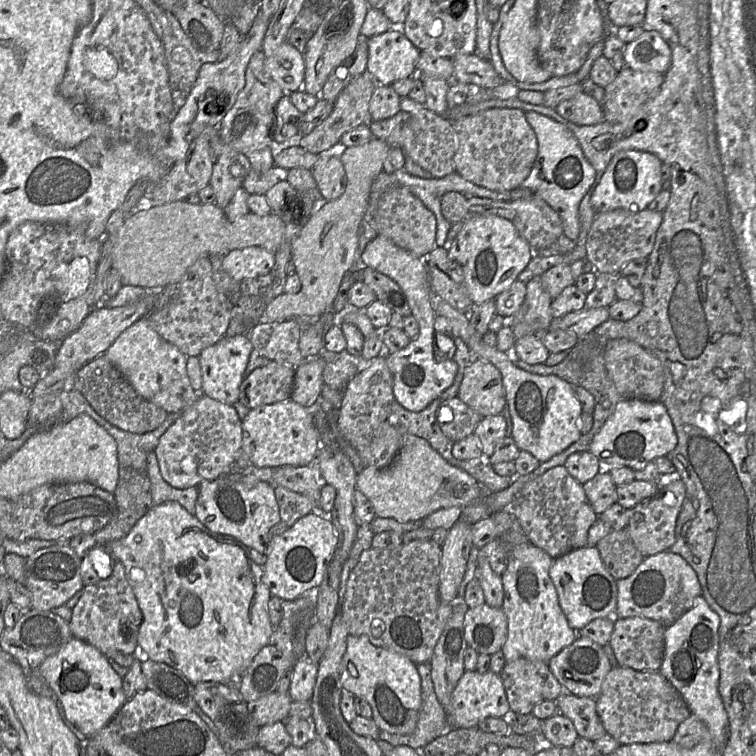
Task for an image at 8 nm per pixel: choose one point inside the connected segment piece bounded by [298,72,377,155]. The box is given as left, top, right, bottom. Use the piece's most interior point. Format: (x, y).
(351, 108)

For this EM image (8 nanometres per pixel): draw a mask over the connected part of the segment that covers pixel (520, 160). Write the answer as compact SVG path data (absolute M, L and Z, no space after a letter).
M490 108L453 119L451 124L458 137L458 148L453 158L455 172L464 179L492 191L510 192L522 185L538 154L537 138L524 111L515 108Z

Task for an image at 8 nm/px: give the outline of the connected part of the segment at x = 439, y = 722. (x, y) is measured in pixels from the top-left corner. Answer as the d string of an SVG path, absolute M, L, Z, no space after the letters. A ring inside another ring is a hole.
M418 663L416 668L421 677L422 705L415 730L410 734L390 734L379 731L377 745L379 745L379 741L384 740L392 746L405 745L420 750L445 731L454 729L448 723L447 713L435 694L430 663Z

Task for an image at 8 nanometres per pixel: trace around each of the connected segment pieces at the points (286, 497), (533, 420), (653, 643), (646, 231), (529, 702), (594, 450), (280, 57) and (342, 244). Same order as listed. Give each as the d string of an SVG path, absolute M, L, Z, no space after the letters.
M280 485L274 486L274 491L281 521L288 526L314 511L314 502L306 495Z
M430 286L430 302L431 302L431 306L432 306L436 315L442 315L449 320L450 325L452 326L453 336L459 336L460 338L462 338L463 341L468 346L471 353L473 354L473 356L475 356L477 358L481 358L481 359L486 360L486 361L489 361L499 369L499 371L502 375L502 378L503 378L503 384L504 384L505 392L506 392L506 401L507 401L508 409L510 412L511 418L512 418L511 437L514 439L515 443L517 444L517 446L520 450L526 450L526 451L530 452L532 455L534 455L540 462L544 462L544 461L549 460L551 457L555 456L556 454L560 453L561 451L565 450L567 447L569 447L571 444L575 443L579 439L579 437L582 435L581 430L580 430L580 415L582 413L582 408L581 408L580 402L578 401L578 399L574 393L574 386L573 385L571 385L566 380L564 380L558 376L555 376L555 375L537 375L537 374L530 373L528 371L525 371L525 370L517 367L513 361L513 356L511 354L498 350L496 346L490 346L490 345L486 344L483 341L483 337L481 337L475 331L475 329L472 327L469 318L465 314L463 314L462 312L453 308L451 305L449 305L447 302L445 302L436 293L431 291L431 286Z
M615 616L610 645L618 667L659 671L665 649L665 626L644 617Z
M649 208L635 213L615 209L596 214L586 241L586 260L596 273L620 274L621 269L630 261L649 257L662 221L663 212Z
M518 658L506 662L500 675L510 709L515 714L529 714L537 704L563 695L563 686L543 661Z
M621 398L613 414L594 436L589 451L598 458L601 470L629 467L637 471L658 457L666 456L676 445L672 420L661 401Z
M290 42L282 43L274 53L265 58L265 73L274 80L285 94L303 88L305 80L305 58Z
M372 137L359 146L339 149L347 184L344 193L336 200L319 204L309 221L291 244L291 261L302 287L298 293L282 293L267 304L260 322L278 322L296 319L301 323L314 321L332 310L344 274L356 266L359 227L366 213L372 184L383 171L390 145Z

